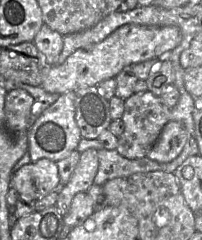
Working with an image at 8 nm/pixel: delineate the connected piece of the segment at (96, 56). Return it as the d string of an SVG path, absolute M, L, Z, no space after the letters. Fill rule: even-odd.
M125 24L101 42L77 50L62 64L43 67L41 87L49 93L63 94L85 87L97 86L106 79L115 78L129 65L151 59L169 60L166 55L177 47L181 40L181 30L174 25L159 27Z

